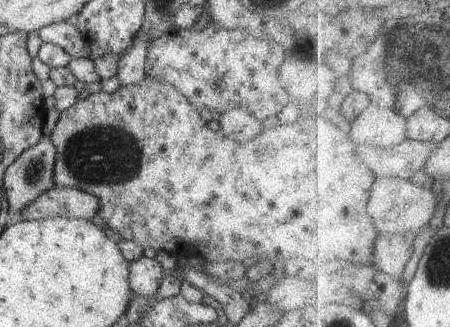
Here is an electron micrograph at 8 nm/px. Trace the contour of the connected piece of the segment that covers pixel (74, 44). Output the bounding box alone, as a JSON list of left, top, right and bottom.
[39,21,89,58]

